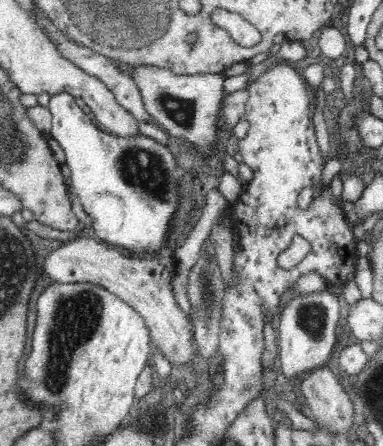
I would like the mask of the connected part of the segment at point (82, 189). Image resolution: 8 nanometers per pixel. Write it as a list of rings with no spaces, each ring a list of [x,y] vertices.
[[[68,92],[50,94],[48,109],[52,126],[48,132],[65,152],[71,170],[73,192],[93,223],[94,237],[120,246],[132,254],[156,254],[166,248],[172,216],[178,206],[177,160],[167,145],[145,135],[114,136],[98,129]]]

